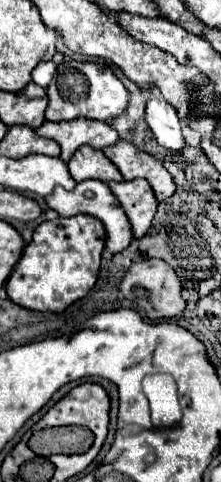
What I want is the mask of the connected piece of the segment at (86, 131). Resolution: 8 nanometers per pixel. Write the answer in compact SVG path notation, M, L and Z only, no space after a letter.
M77 118L69 122L45 120L41 128L37 128L37 134L55 140L61 146L61 160L65 162L83 144L103 150L105 146L113 146L113 142L119 140L117 130L111 124L99 120L87 120L87 118Z

